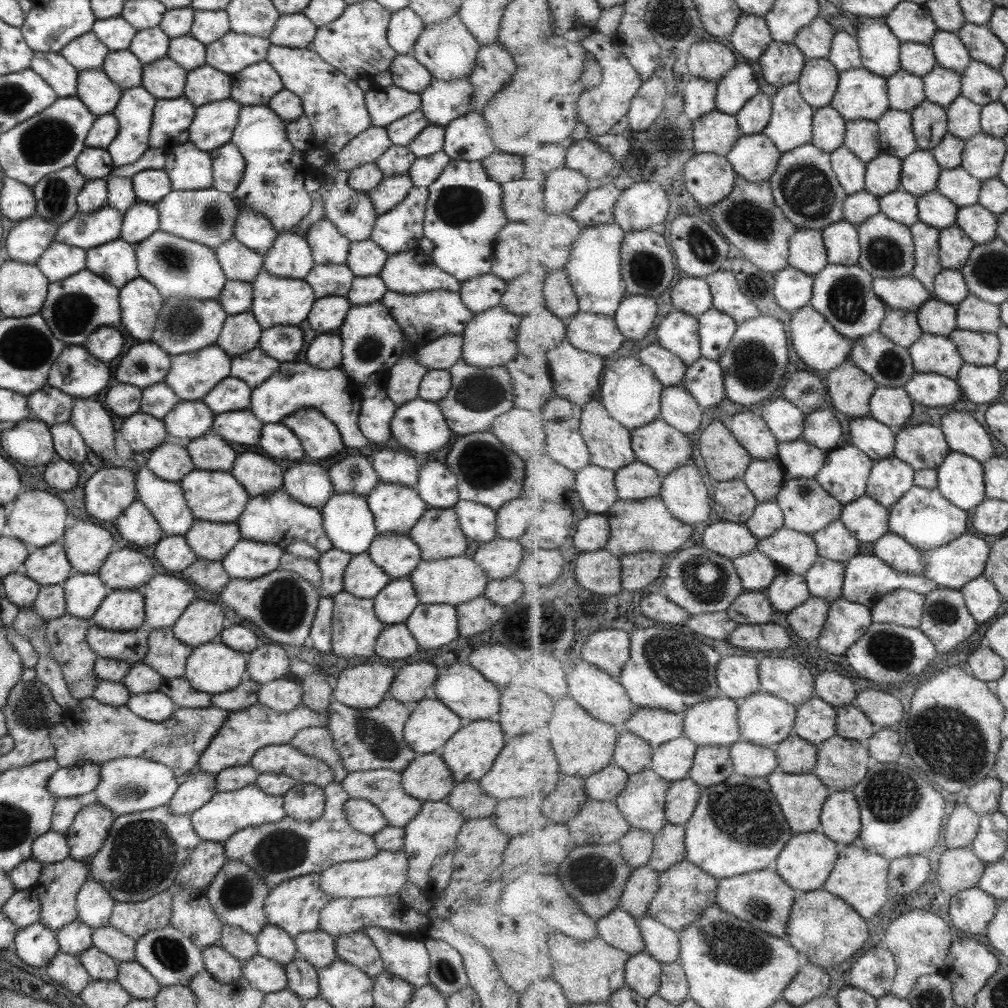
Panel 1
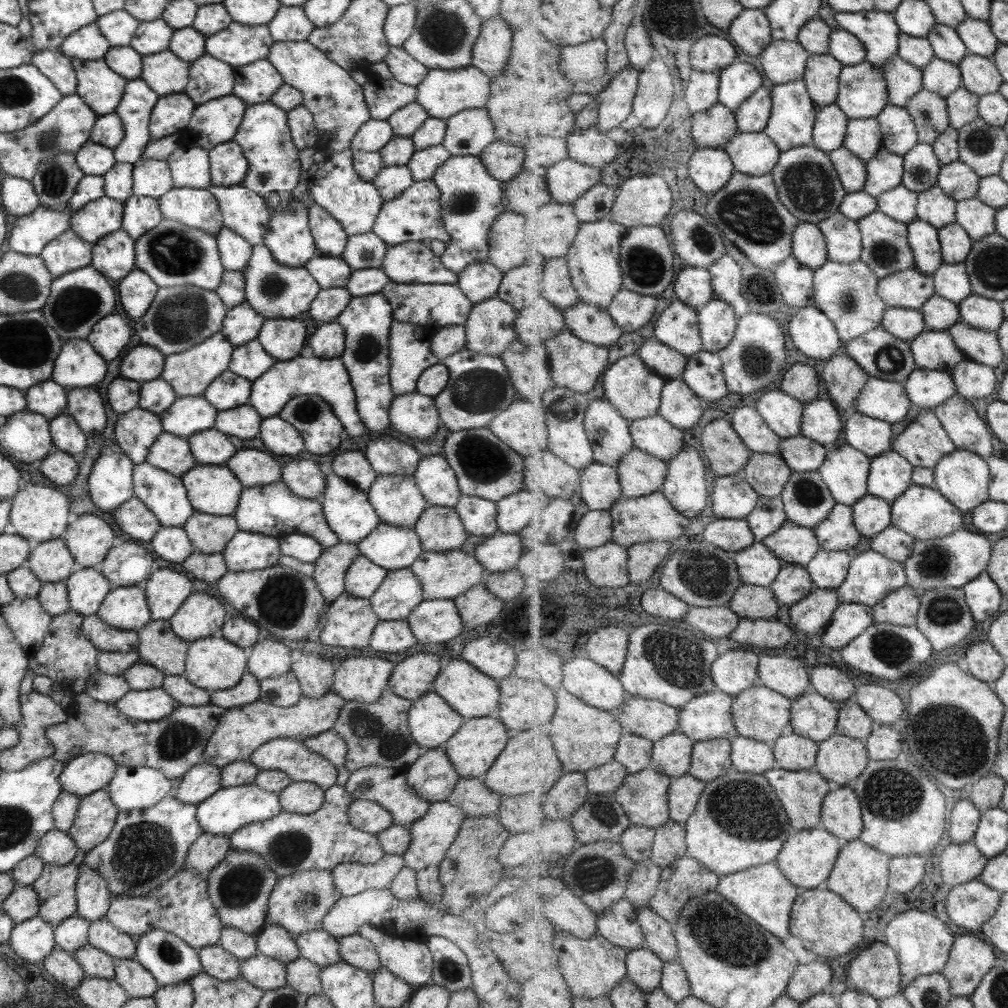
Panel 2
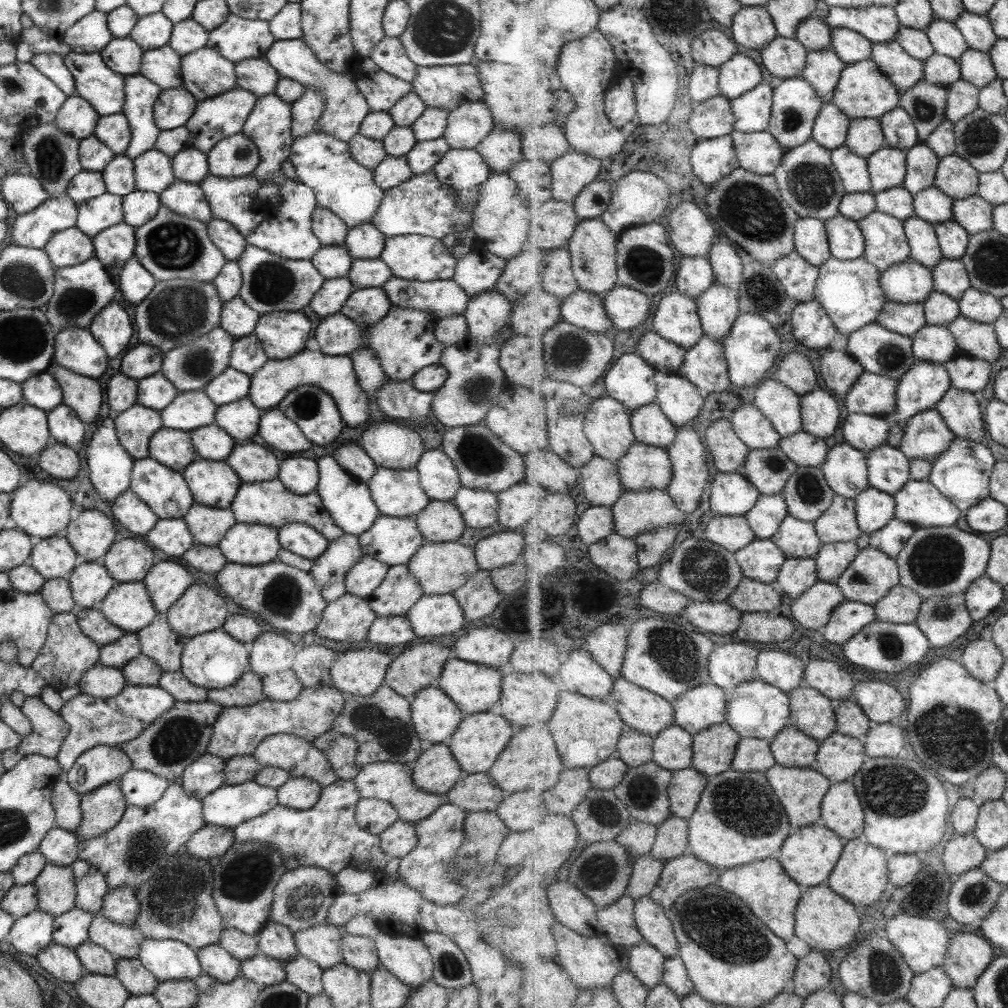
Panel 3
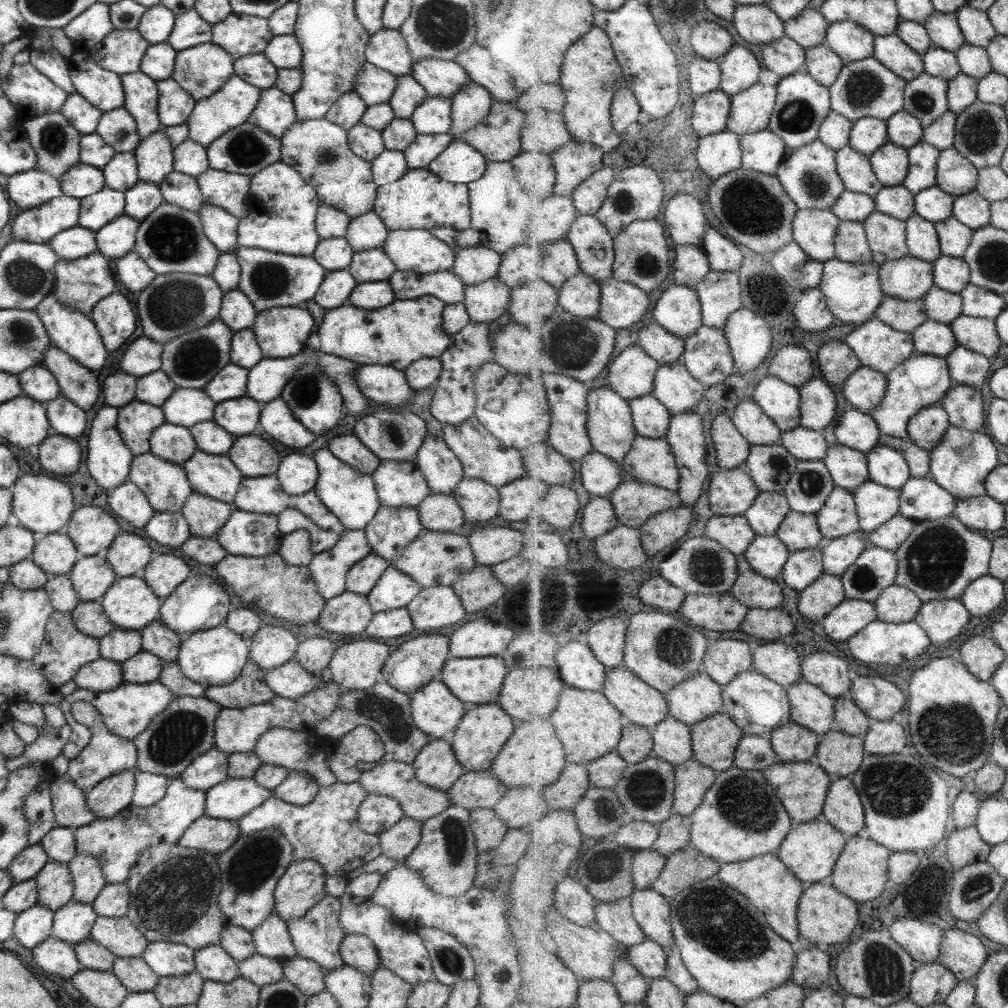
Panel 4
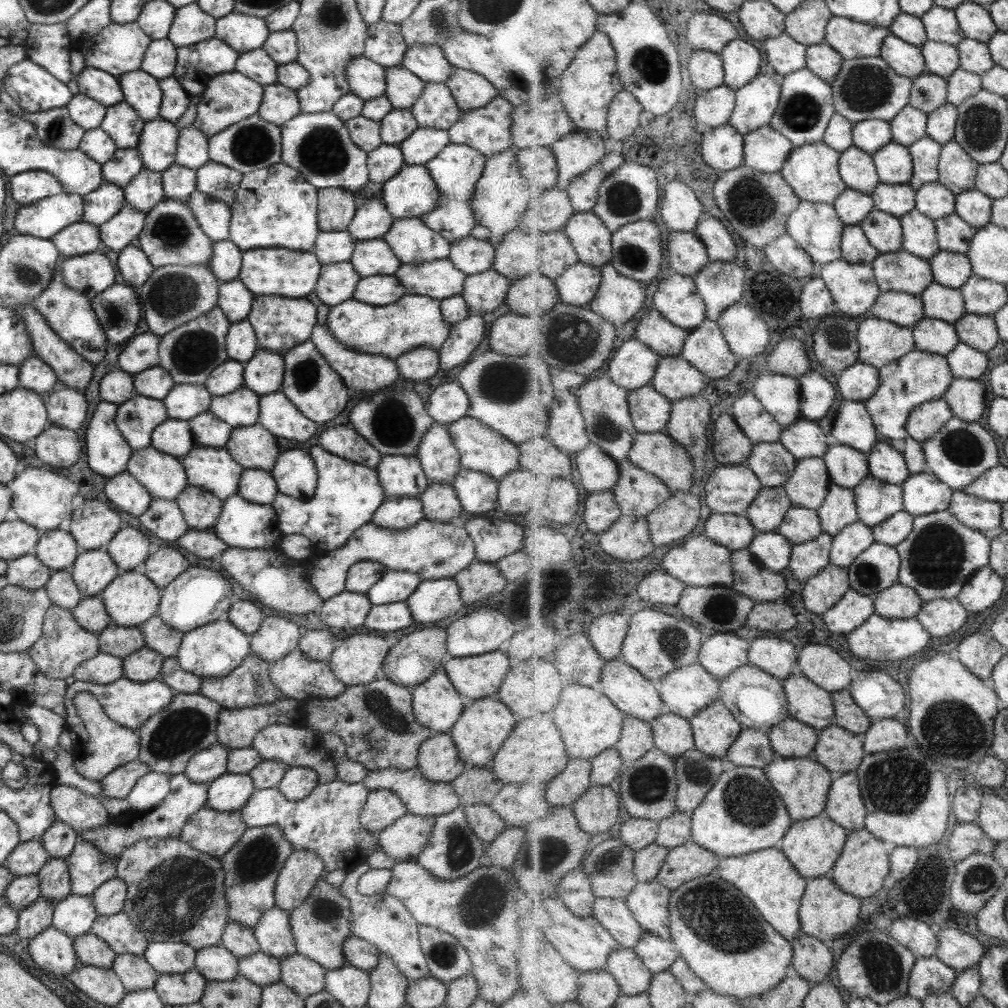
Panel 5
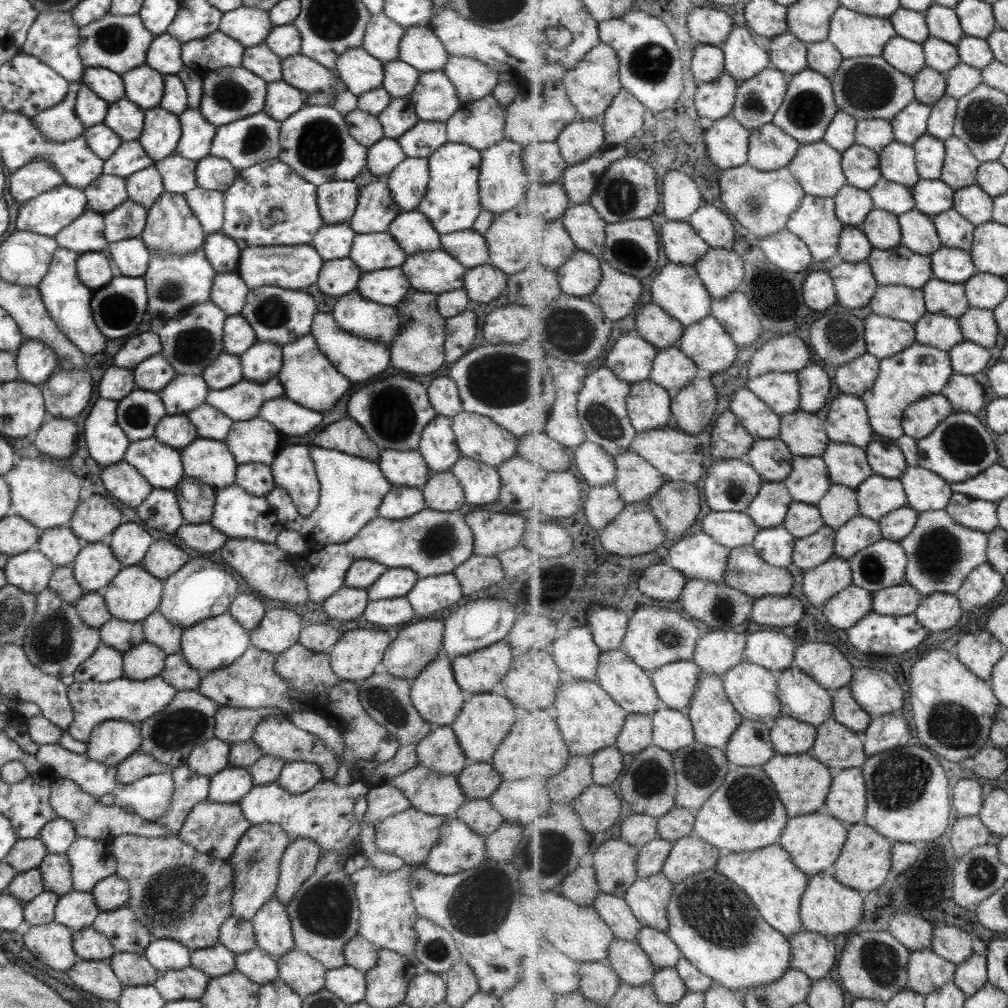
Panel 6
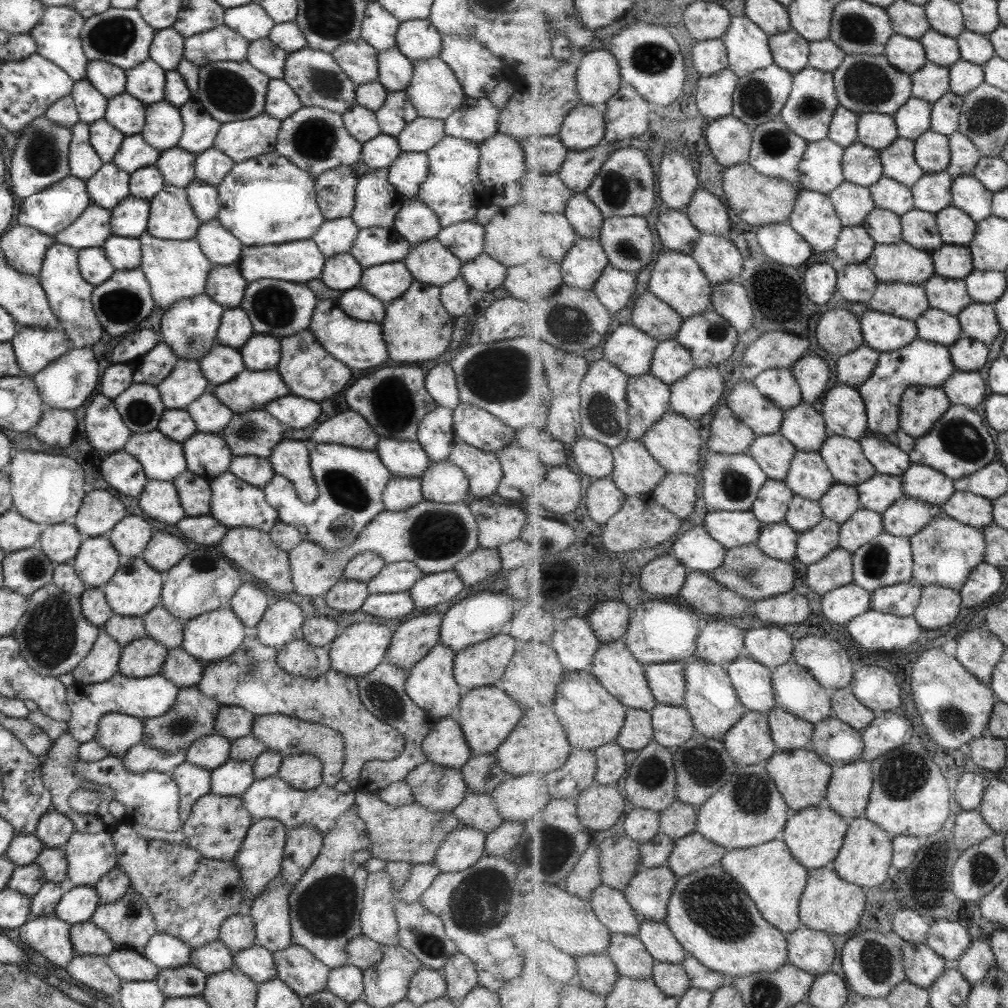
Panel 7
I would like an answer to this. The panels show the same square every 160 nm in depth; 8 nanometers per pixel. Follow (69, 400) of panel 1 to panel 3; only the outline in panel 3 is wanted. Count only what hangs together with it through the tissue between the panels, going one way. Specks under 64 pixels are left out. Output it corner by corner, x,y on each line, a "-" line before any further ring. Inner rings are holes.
48,373
35,374
21,384
23,402
47,413
62,404
62,390

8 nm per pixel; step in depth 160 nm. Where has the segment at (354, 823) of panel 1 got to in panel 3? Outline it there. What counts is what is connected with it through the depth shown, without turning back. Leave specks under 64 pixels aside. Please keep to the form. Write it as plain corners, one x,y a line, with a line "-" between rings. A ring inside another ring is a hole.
360,797
354,810
354,820
369,834
378,835
398,821
398,814
388,802

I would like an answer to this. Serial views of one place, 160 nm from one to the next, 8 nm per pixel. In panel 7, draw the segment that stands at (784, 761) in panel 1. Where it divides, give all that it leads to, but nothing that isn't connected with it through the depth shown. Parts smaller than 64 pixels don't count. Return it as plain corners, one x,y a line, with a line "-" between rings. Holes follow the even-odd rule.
781,707
768,712
768,721
777,750
788,751
811,747
816,724

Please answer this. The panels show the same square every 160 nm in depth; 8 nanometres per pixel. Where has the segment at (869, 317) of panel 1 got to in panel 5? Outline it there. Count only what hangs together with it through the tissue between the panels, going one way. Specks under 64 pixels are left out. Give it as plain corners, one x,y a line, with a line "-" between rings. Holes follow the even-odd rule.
841,258
824,265
819,276
829,287
838,312
865,314
882,293
871,263
852,263

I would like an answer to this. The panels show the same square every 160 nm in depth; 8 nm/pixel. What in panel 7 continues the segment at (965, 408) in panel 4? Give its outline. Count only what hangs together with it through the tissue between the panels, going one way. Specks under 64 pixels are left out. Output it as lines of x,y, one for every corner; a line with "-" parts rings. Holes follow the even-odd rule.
957,370
942,386
953,405
979,406
986,400
987,384
977,372

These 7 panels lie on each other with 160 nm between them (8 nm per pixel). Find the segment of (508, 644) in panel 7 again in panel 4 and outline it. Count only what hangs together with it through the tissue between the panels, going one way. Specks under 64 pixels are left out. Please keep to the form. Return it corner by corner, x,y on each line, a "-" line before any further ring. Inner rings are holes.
486,656
483,658
449,658
442,666
439,681
457,700
471,704
496,704
503,678
509,669
504,666
502,657

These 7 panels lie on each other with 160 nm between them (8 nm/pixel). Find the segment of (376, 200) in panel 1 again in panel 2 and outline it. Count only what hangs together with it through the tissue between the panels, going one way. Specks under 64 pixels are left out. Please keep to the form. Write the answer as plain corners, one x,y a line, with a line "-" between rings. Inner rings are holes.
383,166
372,181
382,202
397,198
401,192
413,185
410,170
406,166

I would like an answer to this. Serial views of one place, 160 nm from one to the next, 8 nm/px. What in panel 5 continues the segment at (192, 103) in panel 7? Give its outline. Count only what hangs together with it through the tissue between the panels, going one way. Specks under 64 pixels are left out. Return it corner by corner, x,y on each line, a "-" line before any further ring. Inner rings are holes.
192,124
178,132
174,164
191,170
201,168
208,161
208,139

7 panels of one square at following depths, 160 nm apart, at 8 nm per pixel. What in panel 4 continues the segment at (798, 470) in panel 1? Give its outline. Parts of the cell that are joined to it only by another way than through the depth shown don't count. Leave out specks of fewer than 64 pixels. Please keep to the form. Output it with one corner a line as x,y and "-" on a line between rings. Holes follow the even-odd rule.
802,425
784,431
781,444
798,460
824,460
831,448
821,431

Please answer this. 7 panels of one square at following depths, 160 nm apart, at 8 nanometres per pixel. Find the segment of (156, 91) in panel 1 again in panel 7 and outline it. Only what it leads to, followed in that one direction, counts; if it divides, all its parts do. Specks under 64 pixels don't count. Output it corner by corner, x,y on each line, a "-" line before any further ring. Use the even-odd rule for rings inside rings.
173,28
157,30
153,35
148,56
164,72
173,70
182,60
184,39

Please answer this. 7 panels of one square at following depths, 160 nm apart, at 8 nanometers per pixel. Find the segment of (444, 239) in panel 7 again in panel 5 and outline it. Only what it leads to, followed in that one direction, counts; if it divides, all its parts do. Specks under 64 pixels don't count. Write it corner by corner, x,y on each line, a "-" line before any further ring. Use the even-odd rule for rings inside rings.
467,235
450,243
448,261
465,276
479,274
492,268
494,247
487,241

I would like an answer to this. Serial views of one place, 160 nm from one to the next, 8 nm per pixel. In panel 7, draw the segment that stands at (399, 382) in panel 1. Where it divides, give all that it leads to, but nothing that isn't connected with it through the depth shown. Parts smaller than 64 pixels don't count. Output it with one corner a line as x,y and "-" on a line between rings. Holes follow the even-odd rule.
358,287
338,293
335,303
343,314
361,322
381,324
385,316
385,305

